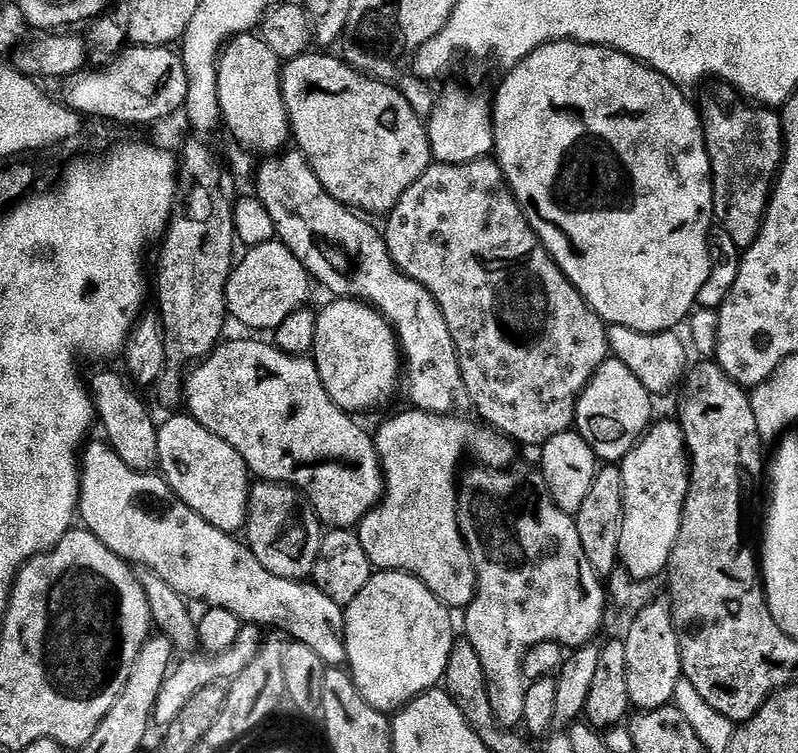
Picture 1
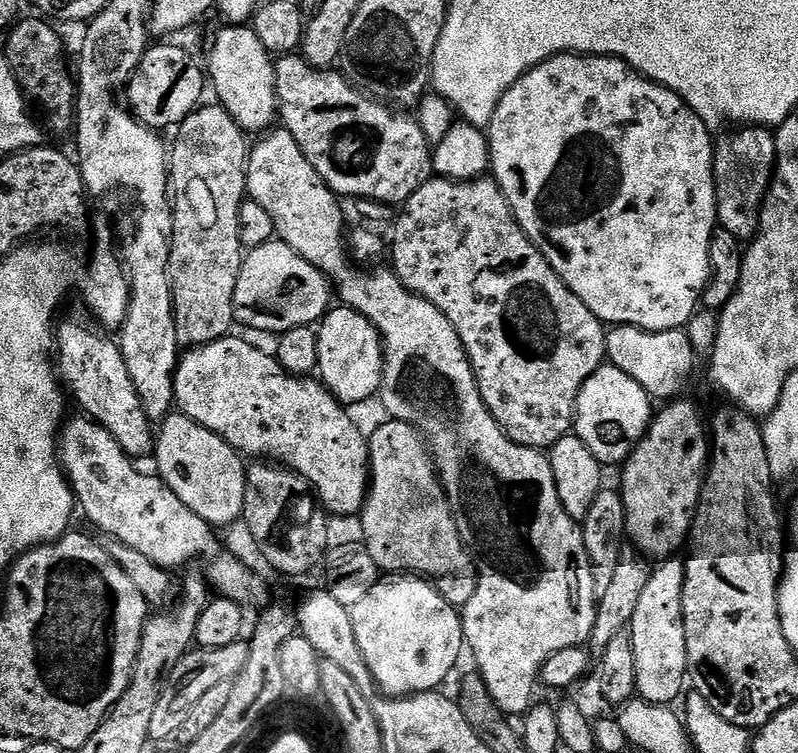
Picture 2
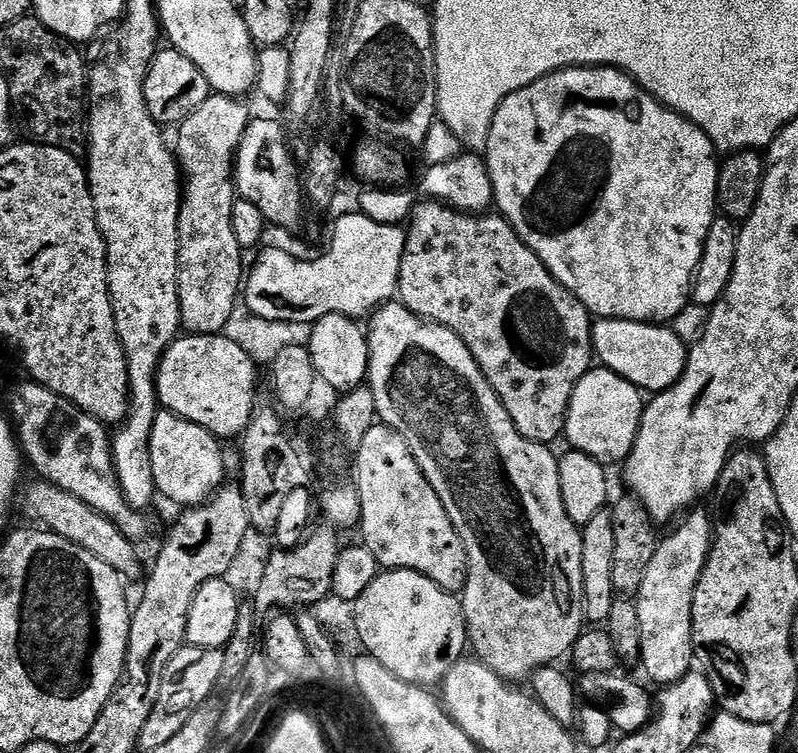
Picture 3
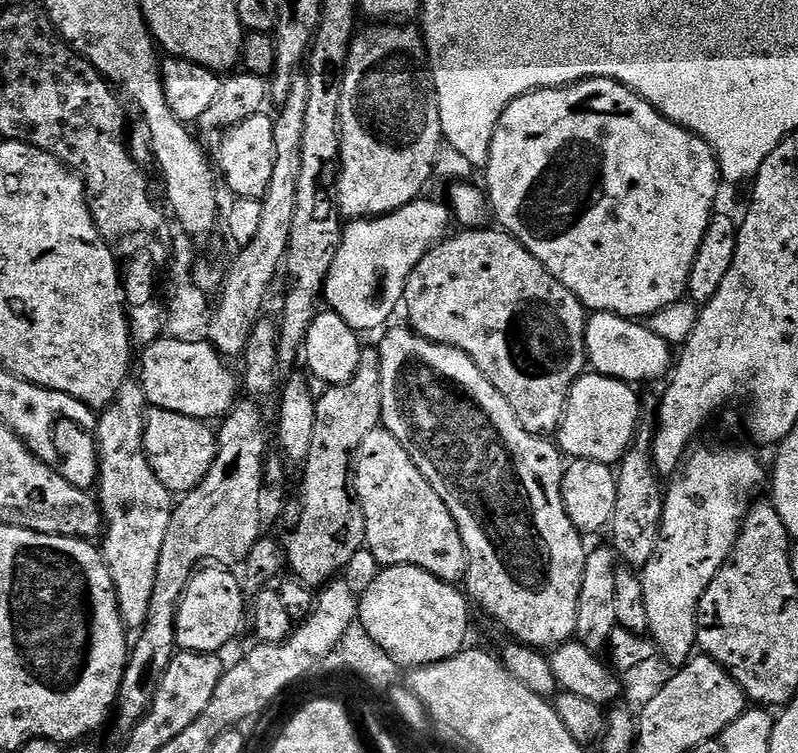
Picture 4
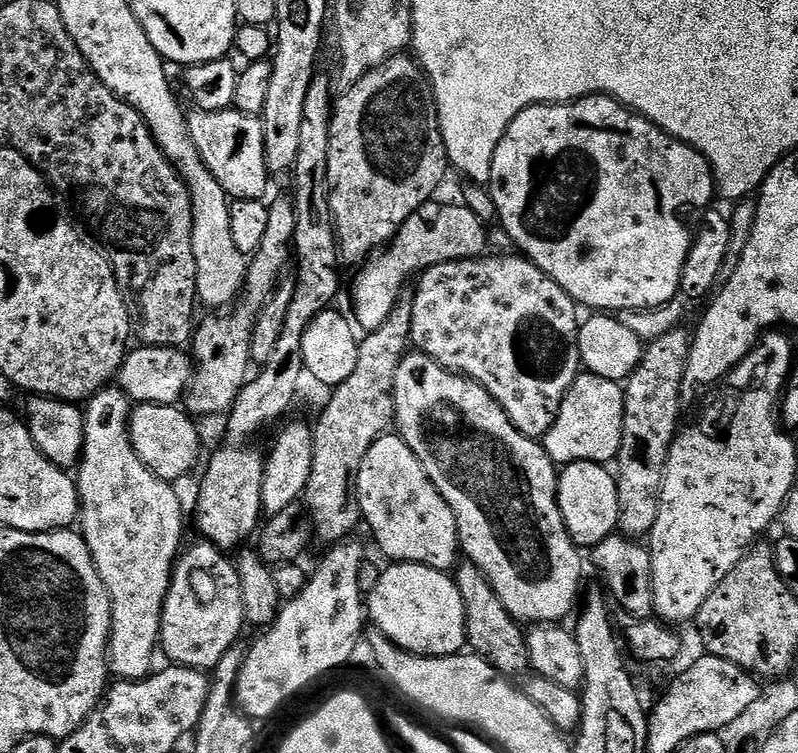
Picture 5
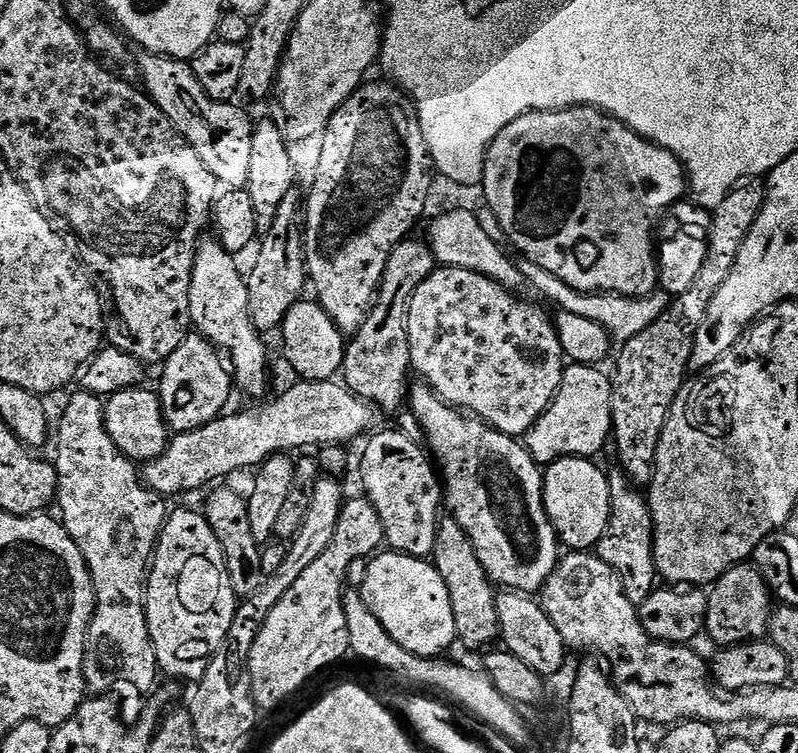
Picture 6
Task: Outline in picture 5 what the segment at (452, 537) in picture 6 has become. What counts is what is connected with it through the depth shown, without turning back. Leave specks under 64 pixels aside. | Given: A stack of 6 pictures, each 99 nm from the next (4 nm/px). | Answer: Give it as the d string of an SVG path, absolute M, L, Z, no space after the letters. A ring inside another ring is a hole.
M471 562L461 563L455 569L454 579L464 603L464 634L467 647L505 678L512 678L515 672L527 673L530 665L525 629L509 614L506 606L502 606L498 594L494 594L490 582L478 570L478 566Z

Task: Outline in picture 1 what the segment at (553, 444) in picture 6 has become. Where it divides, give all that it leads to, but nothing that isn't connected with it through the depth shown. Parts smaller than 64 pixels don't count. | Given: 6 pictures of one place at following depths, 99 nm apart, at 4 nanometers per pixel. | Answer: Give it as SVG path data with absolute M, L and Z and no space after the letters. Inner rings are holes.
M609 358L593 374L591 382L584 387L584 391L580 393L576 401L575 431L580 433L581 438L590 445L601 461L619 462L623 460L627 452L631 452L640 443L644 433L653 423L652 403L654 403L653 397L642 386L642 382L638 382L638 378L634 378L630 370L626 370L623 362Z

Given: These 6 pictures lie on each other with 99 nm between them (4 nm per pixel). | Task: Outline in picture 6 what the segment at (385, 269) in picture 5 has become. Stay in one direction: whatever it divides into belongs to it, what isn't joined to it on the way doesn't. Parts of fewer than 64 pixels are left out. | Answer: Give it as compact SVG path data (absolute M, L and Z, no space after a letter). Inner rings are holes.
M444 212L432 224L432 240L430 239L432 253L436 255L441 265L450 268L465 268L474 270L496 280L503 288L516 290L524 284L522 274L518 270L516 260L508 257L496 245L496 240L484 229L484 224L472 212Z

